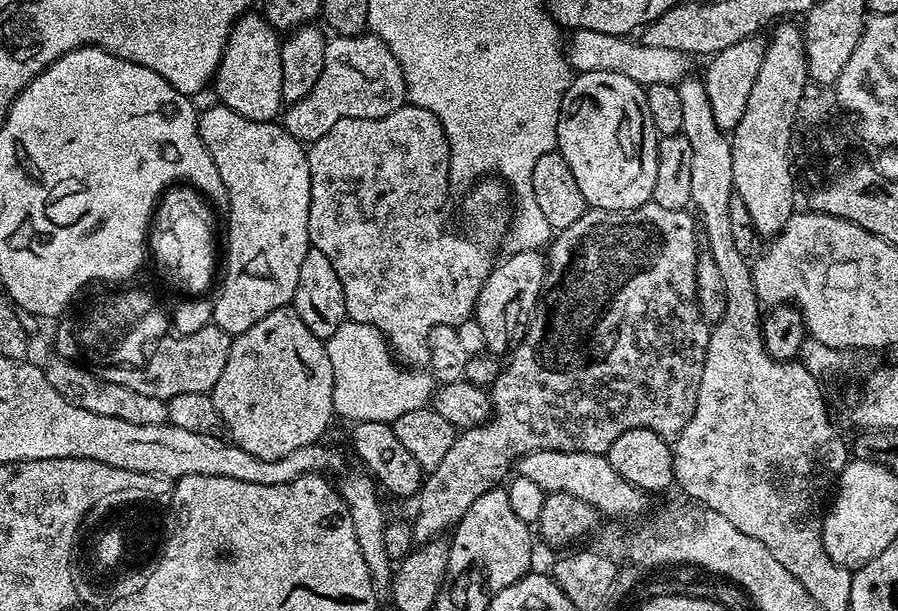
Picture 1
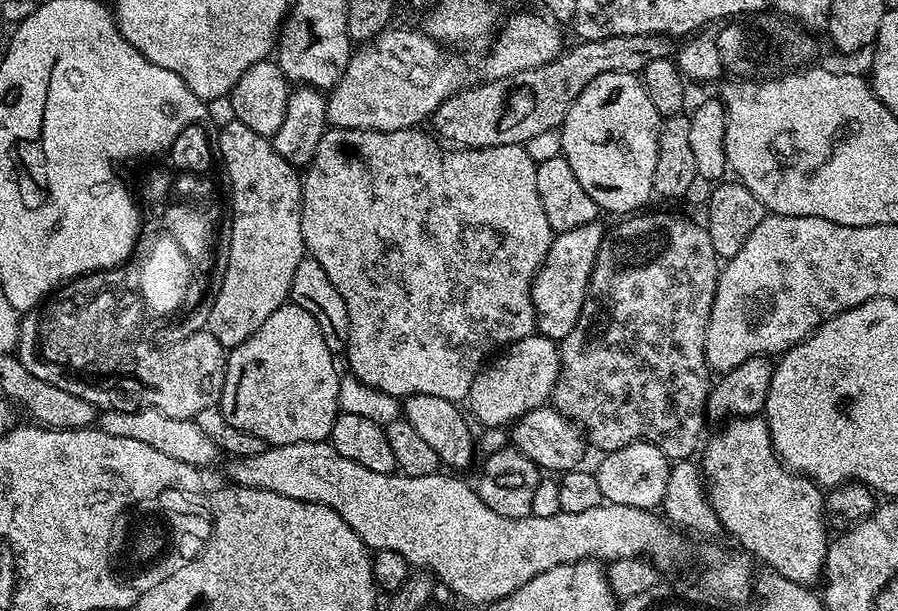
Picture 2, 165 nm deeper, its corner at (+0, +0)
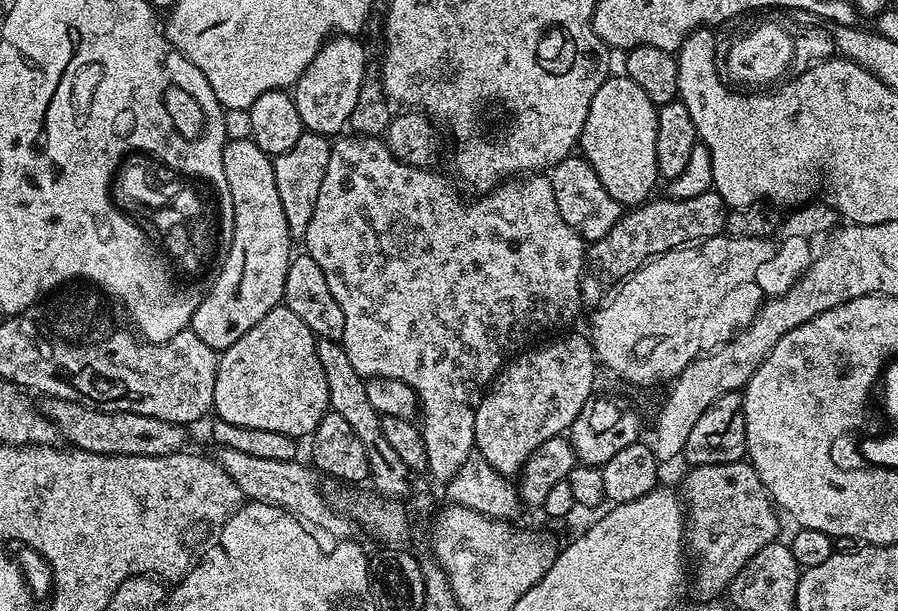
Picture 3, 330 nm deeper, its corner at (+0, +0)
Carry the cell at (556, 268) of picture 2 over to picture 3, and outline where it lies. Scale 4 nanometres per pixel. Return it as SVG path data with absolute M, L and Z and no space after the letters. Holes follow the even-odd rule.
M713 189L698 194L698 198L656 199L649 199L625 211L610 232L591 245L590 270L585 271L580 281L580 295L585 305L599 305L606 293L615 288L621 278L631 276L653 256L675 248L683 248L685 244L694 244L719 236L727 227L730 209Z

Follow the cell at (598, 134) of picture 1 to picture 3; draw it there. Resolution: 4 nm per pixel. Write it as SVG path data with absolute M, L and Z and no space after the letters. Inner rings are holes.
M609 75L594 102L590 102L586 122L582 126L579 151L588 165L598 174L602 186L622 206L639 206L653 195L652 187L658 184L658 108L646 98L646 94L629 76Z

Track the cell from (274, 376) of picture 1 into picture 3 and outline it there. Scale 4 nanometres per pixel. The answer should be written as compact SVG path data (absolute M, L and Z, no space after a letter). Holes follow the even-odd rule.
M278 306L258 322L258 326L250 326L238 342L219 353L214 382L214 398L212 406L215 415L226 422L234 422L234 426L250 426L254 430L278 430L278 434L286 434L293 438L311 437L312 431L322 422L328 411L328 387L326 374L322 374L322 362L318 362L316 341L318 337L312 333L310 326L294 314L287 306Z

